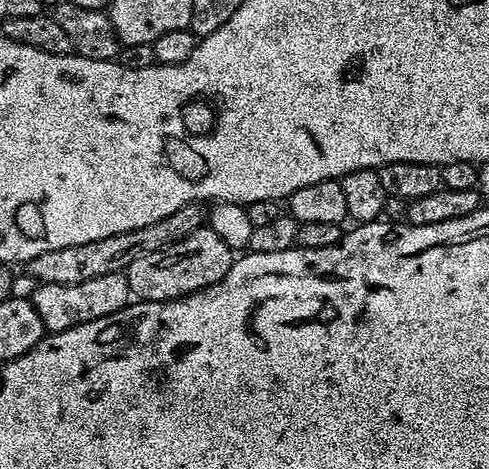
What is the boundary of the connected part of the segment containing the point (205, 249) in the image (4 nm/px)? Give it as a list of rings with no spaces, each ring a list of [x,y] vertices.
[[[207,226],[153,252],[143,252],[126,270],[133,297],[142,300],[177,300],[203,288],[209,288],[228,273],[234,262],[234,250]]]

